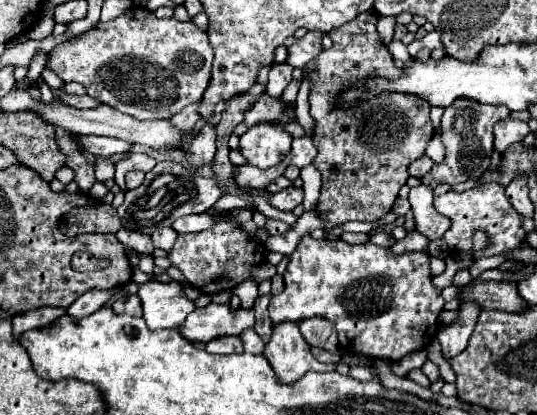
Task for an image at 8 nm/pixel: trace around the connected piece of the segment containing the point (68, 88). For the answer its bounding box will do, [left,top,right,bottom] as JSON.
[53,82,87,96]

